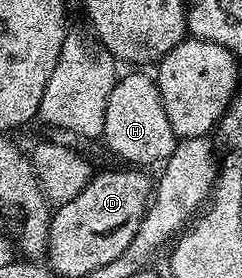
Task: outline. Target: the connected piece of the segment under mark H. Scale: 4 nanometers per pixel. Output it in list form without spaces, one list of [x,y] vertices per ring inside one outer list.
[[[133,69],[130,75],[125,75],[117,84],[108,88],[105,131],[103,143],[106,143],[121,159],[126,159],[129,165],[145,165],[141,163],[164,164],[166,159],[178,145],[178,137],[171,129],[171,121],[167,121],[167,109],[163,109],[161,94],[157,88],[156,78],[152,74],[144,75],[144,70]]]

